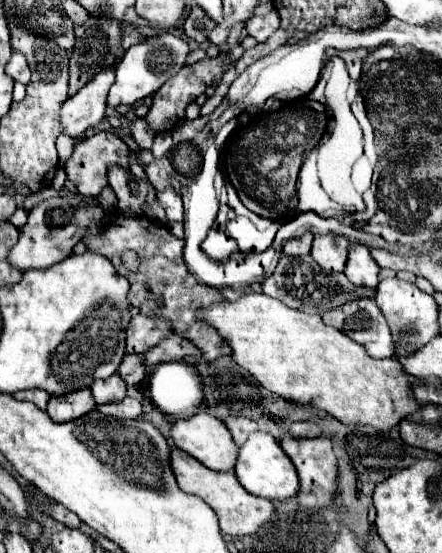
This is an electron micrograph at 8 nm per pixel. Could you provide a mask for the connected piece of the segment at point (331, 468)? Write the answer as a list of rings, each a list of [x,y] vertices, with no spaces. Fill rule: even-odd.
[[[285,433],[285,437],[281,439],[281,447],[287,453],[287,457],[293,461],[299,475],[299,493],[295,495],[299,507],[307,507],[307,509],[331,507],[337,495],[337,459],[331,441],[327,437],[293,439],[291,435]]]

